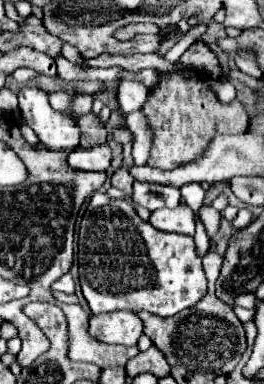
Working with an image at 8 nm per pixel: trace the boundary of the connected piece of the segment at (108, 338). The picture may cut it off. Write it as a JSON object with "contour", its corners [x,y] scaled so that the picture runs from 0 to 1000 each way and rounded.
{"contour":[[[485,807],[341,823],[341,875],[409,896],[515,901],[538,870],[538,833]]]}

